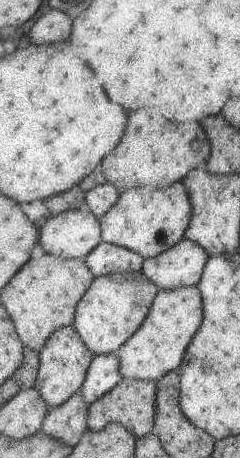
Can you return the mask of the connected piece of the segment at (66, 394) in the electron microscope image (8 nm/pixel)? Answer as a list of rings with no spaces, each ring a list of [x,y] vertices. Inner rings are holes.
[[[72,325],[54,332],[40,356],[41,367],[34,388],[42,393],[44,400],[53,408],[64,404],[73,394],[81,390],[89,375],[95,354],[80,336],[75,325]]]

